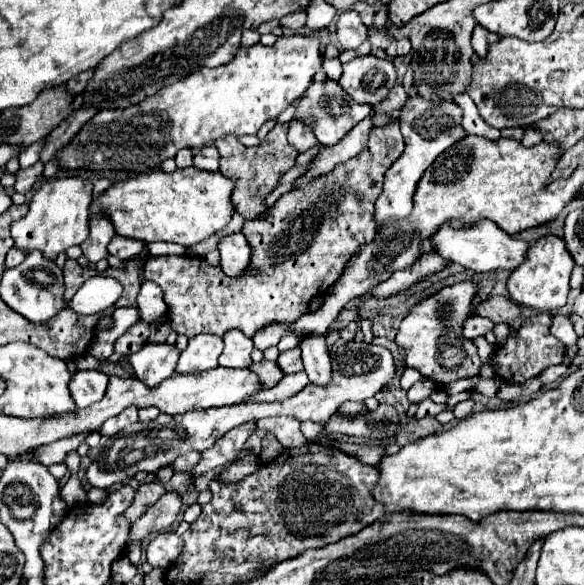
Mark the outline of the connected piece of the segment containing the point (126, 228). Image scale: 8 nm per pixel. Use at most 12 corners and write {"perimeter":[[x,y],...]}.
{"perimeter":[[153,171],[93,199],[115,233],[193,247],[231,221],[231,179]]}

